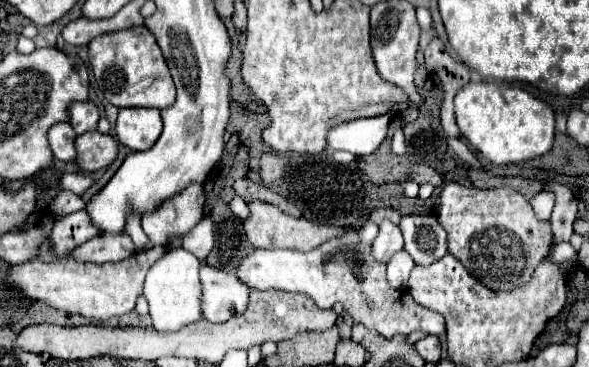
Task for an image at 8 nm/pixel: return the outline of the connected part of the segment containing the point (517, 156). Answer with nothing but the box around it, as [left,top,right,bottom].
[455,81,553,165]

